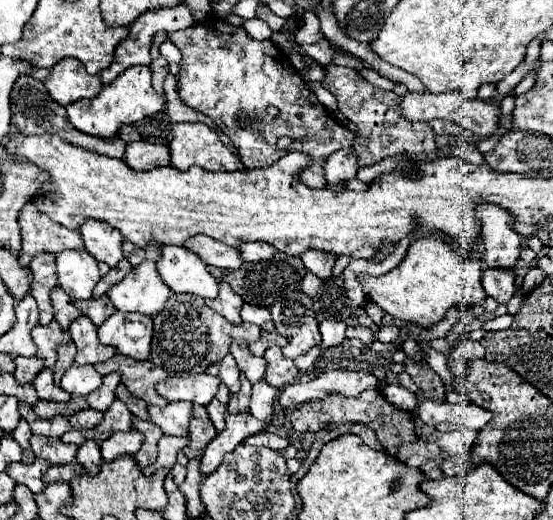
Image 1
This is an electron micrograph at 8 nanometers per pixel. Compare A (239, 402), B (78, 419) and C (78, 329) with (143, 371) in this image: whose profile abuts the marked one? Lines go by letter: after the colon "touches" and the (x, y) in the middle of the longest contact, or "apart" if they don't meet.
A: apart
B: apart
C: touches (105, 360)

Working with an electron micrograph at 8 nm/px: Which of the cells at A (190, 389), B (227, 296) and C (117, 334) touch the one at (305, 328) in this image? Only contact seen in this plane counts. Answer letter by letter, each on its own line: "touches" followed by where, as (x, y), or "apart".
A: apart
B: apart
C: apart

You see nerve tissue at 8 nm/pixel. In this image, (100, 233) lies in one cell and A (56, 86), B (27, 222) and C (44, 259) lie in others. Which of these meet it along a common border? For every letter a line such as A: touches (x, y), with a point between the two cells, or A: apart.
A: apart
B: touches (81, 239)
C: apart

